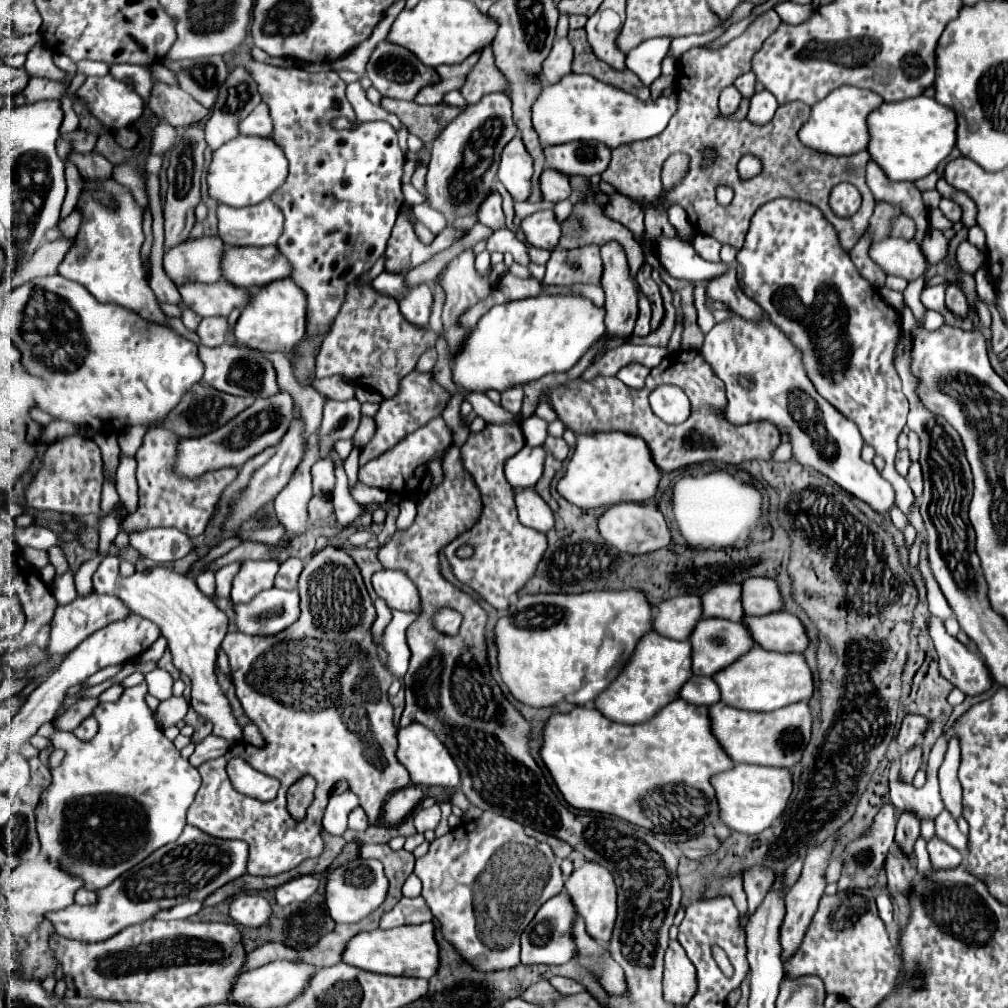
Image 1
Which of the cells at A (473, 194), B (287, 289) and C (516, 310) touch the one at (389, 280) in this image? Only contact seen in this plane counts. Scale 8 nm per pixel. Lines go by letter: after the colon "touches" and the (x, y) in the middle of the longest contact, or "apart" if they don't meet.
A: apart
B: apart
C: apart

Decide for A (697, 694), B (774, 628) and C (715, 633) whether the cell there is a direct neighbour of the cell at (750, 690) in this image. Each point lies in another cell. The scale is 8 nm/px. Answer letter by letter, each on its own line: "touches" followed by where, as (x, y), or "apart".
A: touches (718, 687)
B: touches (777, 651)
C: touches (735, 661)

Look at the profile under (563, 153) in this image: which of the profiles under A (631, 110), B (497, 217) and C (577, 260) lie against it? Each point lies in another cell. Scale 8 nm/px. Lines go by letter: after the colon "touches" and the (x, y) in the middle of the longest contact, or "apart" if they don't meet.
A: touches (580, 140)
B: apart
C: apart

